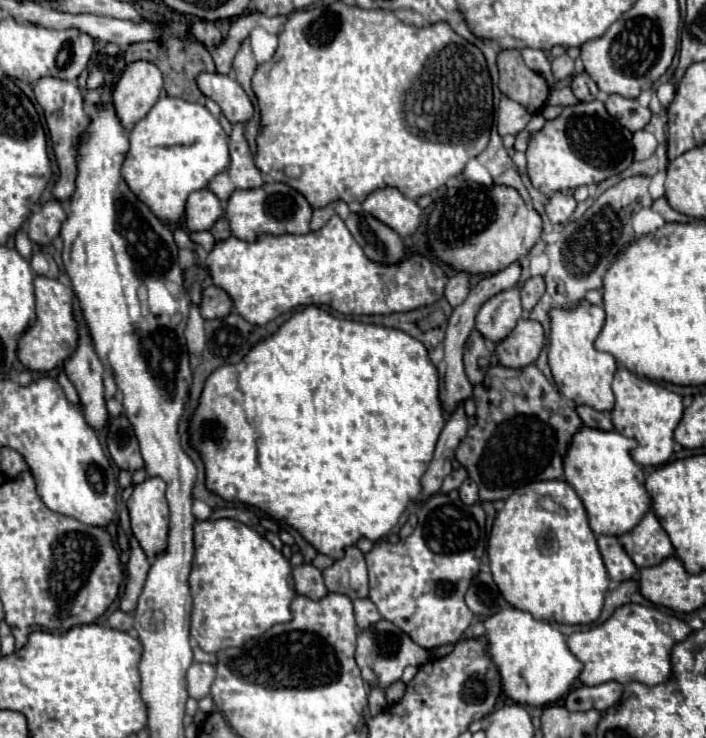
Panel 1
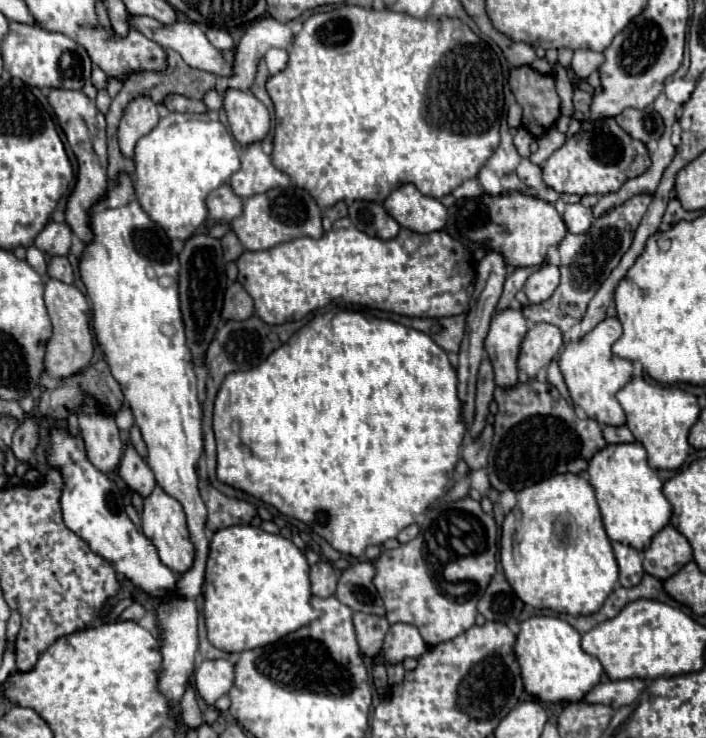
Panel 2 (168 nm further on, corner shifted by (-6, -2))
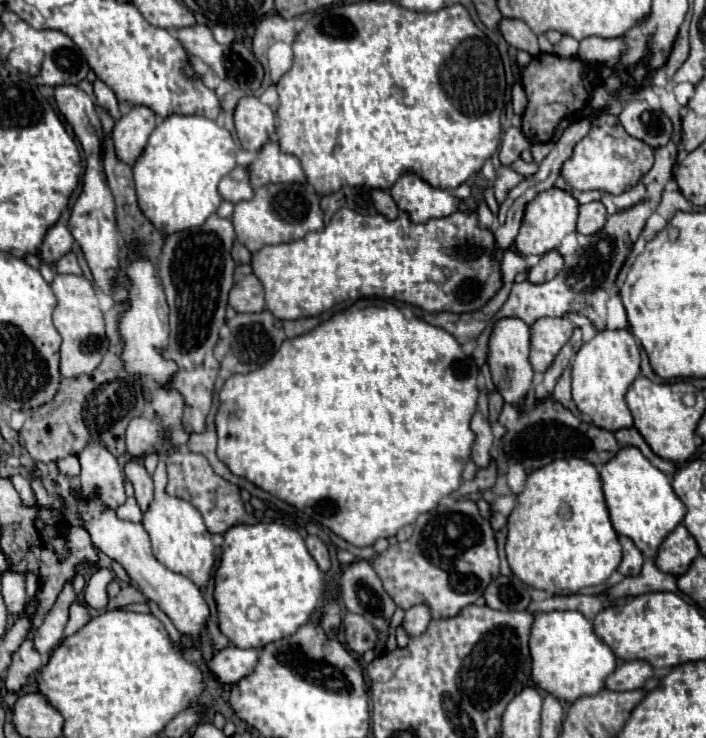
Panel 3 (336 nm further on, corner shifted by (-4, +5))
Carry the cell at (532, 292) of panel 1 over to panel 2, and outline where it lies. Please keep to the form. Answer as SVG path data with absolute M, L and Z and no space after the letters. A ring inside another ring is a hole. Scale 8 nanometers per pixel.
M543 265L539 271L531 273L525 283L525 295L531 303L547 301L559 285L559 267Z

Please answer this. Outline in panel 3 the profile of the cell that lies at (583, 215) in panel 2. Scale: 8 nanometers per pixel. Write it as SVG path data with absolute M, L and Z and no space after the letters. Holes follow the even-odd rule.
M601 202L581 204L579 218L577 218L577 232L579 234L595 234L603 228L605 220L607 220L607 212Z

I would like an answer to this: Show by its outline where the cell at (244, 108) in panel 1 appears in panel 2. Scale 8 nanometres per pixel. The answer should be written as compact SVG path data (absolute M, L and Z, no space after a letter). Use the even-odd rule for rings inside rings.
M229 89L223 95L223 107L227 111L229 127L241 147L263 141L269 133L269 111L253 93Z

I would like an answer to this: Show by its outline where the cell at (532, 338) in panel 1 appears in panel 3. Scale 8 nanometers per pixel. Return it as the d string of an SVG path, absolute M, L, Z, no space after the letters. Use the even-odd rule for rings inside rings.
M541 318L531 326L529 362L535 372L545 372L557 352L567 344L573 326L567 318Z

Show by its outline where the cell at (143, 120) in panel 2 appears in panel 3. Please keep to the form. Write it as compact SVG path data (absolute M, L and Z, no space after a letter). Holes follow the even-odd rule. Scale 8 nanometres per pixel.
M131 106L127 114L123 114L113 128L113 142L115 142L115 152L117 156L133 164L137 156L143 152L149 132L155 128L157 116L151 108L147 106Z

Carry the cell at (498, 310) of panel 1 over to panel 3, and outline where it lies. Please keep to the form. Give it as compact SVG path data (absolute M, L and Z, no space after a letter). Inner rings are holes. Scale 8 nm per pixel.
M521 318L497 320L491 330L491 336L489 336L487 364L489 364L491 376L493 376L493 384L499 390L499 394L505 398L505 402L519 404L531 386L533 368L531 368L527 356L529 356L529 326Z

